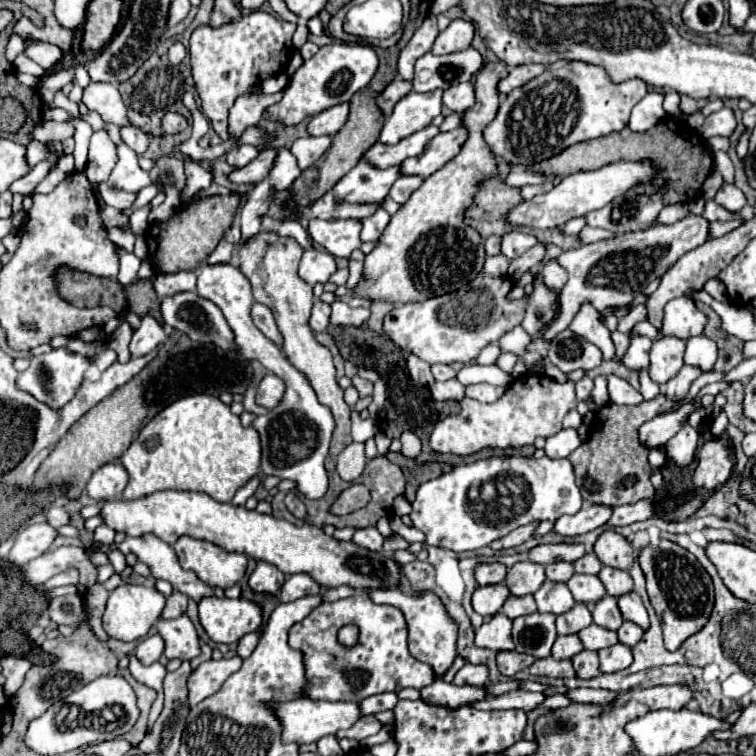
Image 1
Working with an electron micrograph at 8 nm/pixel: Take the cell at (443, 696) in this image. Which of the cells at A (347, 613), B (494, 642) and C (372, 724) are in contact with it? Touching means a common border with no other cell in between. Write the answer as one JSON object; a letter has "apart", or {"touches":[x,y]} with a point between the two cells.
{"A":{"touches":[428,685]},"B":"apart","C":"apart"}

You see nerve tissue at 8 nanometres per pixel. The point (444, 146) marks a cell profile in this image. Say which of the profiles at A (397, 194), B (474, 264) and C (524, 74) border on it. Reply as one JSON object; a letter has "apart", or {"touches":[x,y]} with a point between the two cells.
{"A":{"touches":[412,175]},"B":{"touches":[455,155]},"C":"apart"}

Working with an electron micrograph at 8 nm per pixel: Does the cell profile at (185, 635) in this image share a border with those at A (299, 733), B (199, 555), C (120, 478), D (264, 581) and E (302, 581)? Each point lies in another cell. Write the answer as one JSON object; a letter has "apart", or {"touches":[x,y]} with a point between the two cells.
{"A":"apart","B":"apart","C":"apart","D":"apart","E":"apart"}

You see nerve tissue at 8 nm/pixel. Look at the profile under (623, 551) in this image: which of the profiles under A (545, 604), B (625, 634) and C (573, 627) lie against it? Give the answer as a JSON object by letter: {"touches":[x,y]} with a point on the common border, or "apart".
{"A":"apart","B":"apart","C":"apart"}

